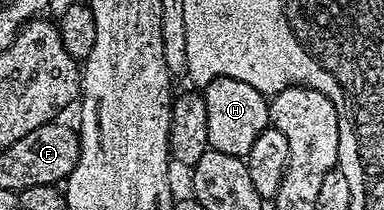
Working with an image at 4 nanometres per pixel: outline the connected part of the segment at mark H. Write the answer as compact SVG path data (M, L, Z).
M218 76L202 89L205 110L209 113L209 147L221 154L233 154L246 158L261 130L271 123L268 97L253 90L249 82L237 82L237 78Z

